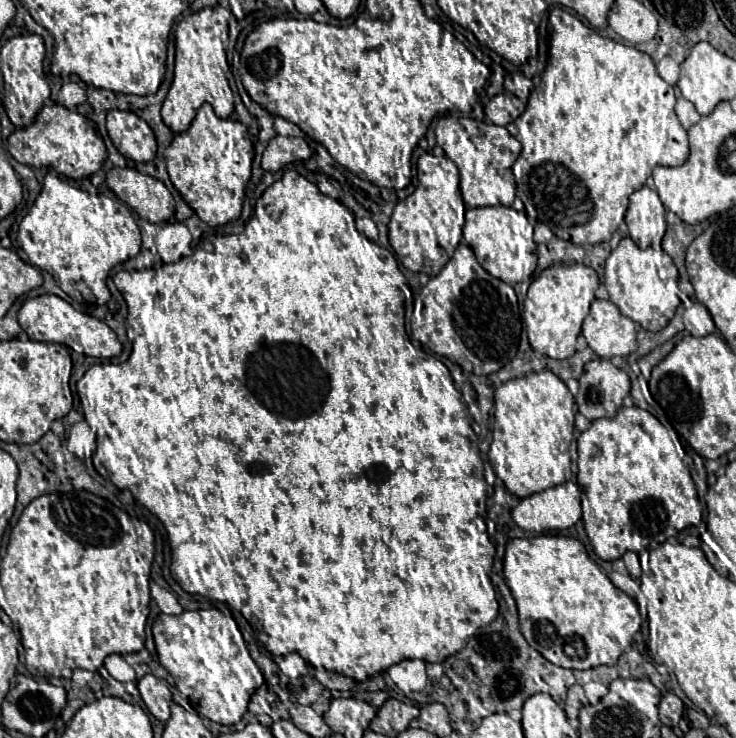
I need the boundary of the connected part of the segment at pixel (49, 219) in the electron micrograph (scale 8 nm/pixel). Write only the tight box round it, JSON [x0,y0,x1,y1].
[17,172,141,306]

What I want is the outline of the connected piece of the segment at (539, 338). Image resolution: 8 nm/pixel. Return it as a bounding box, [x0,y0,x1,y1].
[522,264,599,358]

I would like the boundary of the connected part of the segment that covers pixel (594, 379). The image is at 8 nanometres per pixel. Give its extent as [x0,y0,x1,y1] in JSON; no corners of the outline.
[575,358,629,420]

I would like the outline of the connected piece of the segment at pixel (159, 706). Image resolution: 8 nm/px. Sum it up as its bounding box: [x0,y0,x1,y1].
[137,674,171,722]

